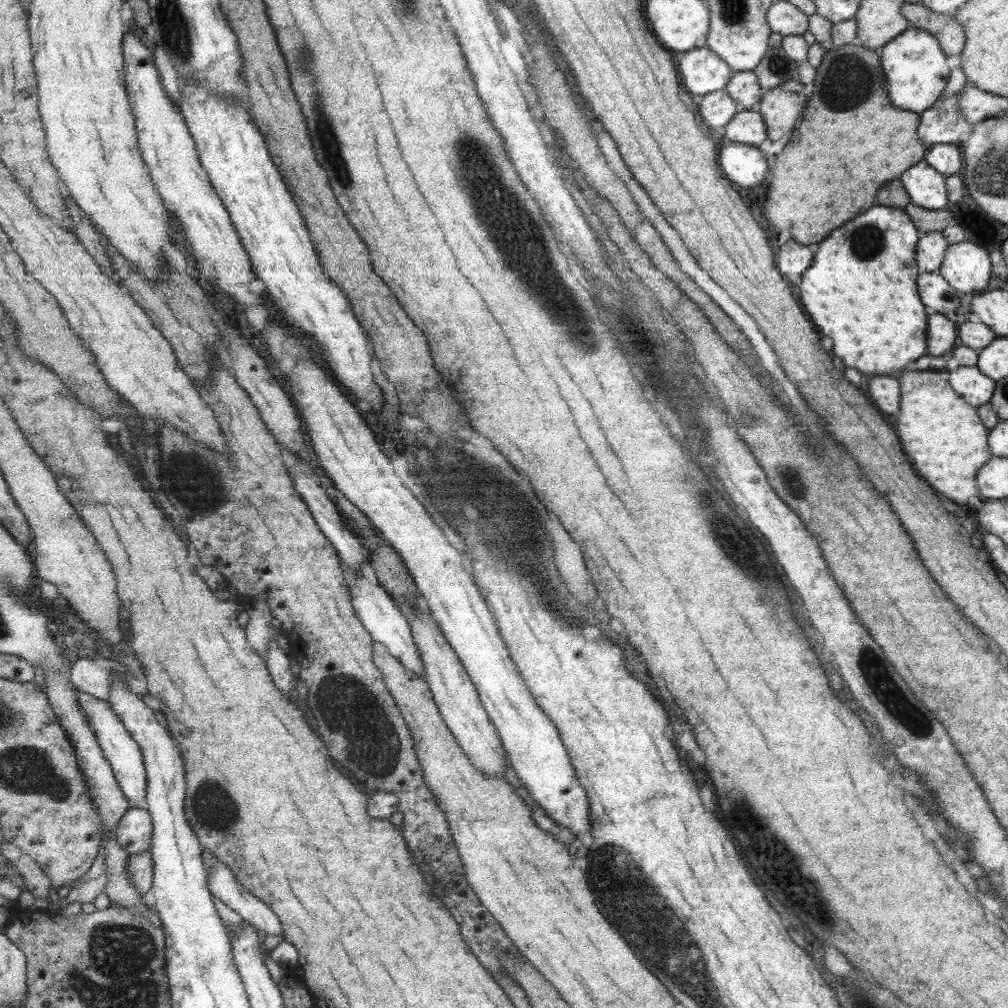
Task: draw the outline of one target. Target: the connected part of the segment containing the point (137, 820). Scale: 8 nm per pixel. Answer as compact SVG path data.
M137 807L127 809L116 831L118 843L130 854L143 854L152 850L154 820L148 810Z

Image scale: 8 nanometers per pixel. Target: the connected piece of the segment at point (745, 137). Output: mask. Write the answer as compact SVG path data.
M755 108L736 112L723 128L723 144L739 142L755 147L767 138L765 123Z

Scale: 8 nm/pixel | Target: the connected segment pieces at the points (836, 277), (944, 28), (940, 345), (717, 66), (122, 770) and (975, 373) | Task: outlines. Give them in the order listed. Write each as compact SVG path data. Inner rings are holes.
M875 206L863 216L843 224L843 228L835 228L835 232L831 232L831 236L819 244L811 266L803 272L799 284L803 308L811 312L811 320L819 324L819 332L831 338L833 354L841 358L847 368L883 376L897 372L907 362L913 362L925 354L923 304L919 302L915 290L915 242L918 240L917 230L903 209Z
M903 2L901 14L906 17L909 25L931 33L947 56L954 59L959 56L966 37L962 25L954 19L953 13L941 15L925 8L922 4Z
M929 314L927 320L931 320L931 324L927 324L927 354L940 357L955 344L958 335L955 334L955 324L941 314Z
M706 46L685 52L678 61L679 78L690 98L725 88L731 80L729 65Z
M79 689L76 690L79 705L86 714L88 723L95 733L98 743L103 749L103 754L114 768L116 779L119 786L123 789L126 797L137 804L144 800L148 793L148 772L144 752L138 741L134 739L131 731L123 724L122 718L115 712L115 709L108 701L101 700L99 697L87 694Z
M976 365L952 370L949 383L950 387L976 410L979 406L990 402L995 388L995 380L983 376Z

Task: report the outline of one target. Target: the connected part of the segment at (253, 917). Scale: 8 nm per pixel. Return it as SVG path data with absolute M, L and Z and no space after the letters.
M219 858L218 864L209 870L208 881L213 896L225 901L229 908L238 912L262 935L284 936L284 926L279 915L257 895L251 894Z

